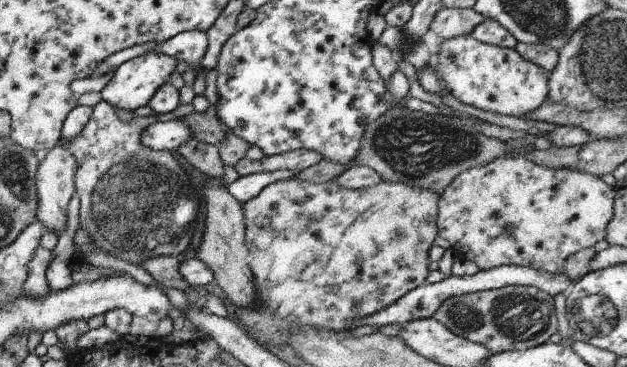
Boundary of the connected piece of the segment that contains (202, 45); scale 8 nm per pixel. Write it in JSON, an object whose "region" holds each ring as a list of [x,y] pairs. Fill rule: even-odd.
{"region":[[[194,30],[182,32],[165,42],[158,43],[158,46],[154,46],[153,52],[168,54],[177,63],[181,61],[187,63],[191,72],[196,76],[198,70],[203,69],[200,62],[202,62],[207,47],[206,31]]]}

